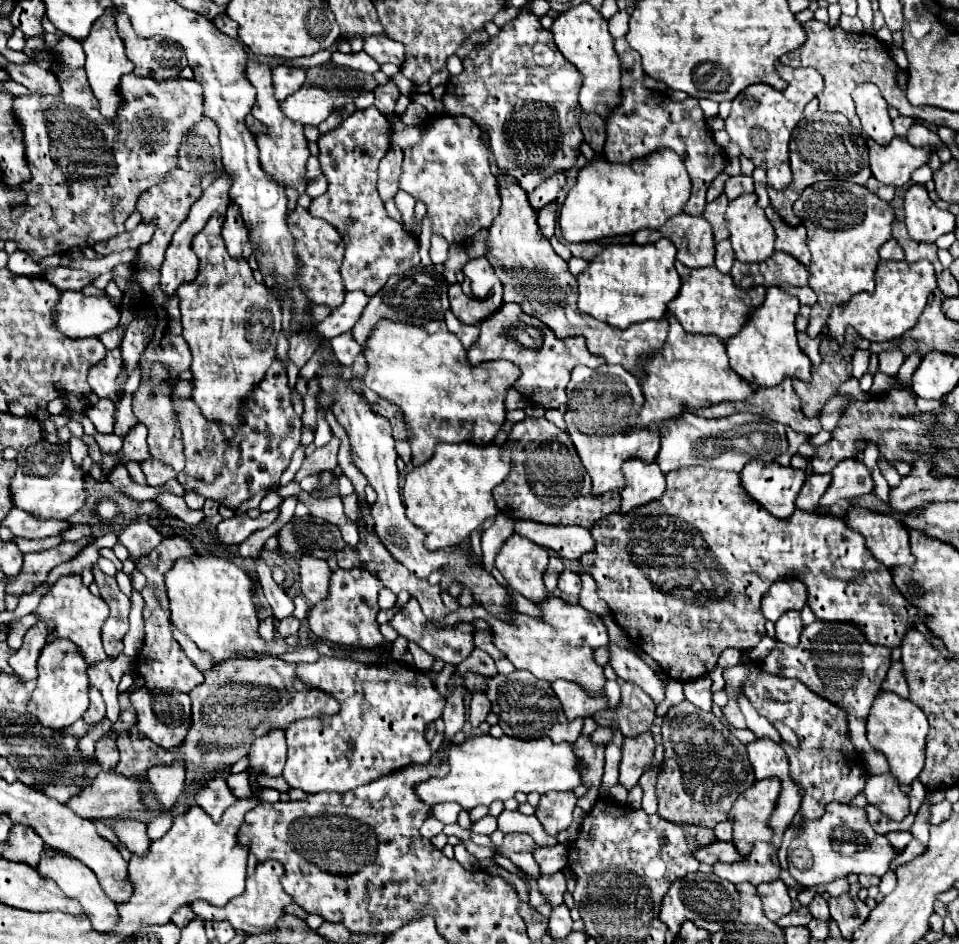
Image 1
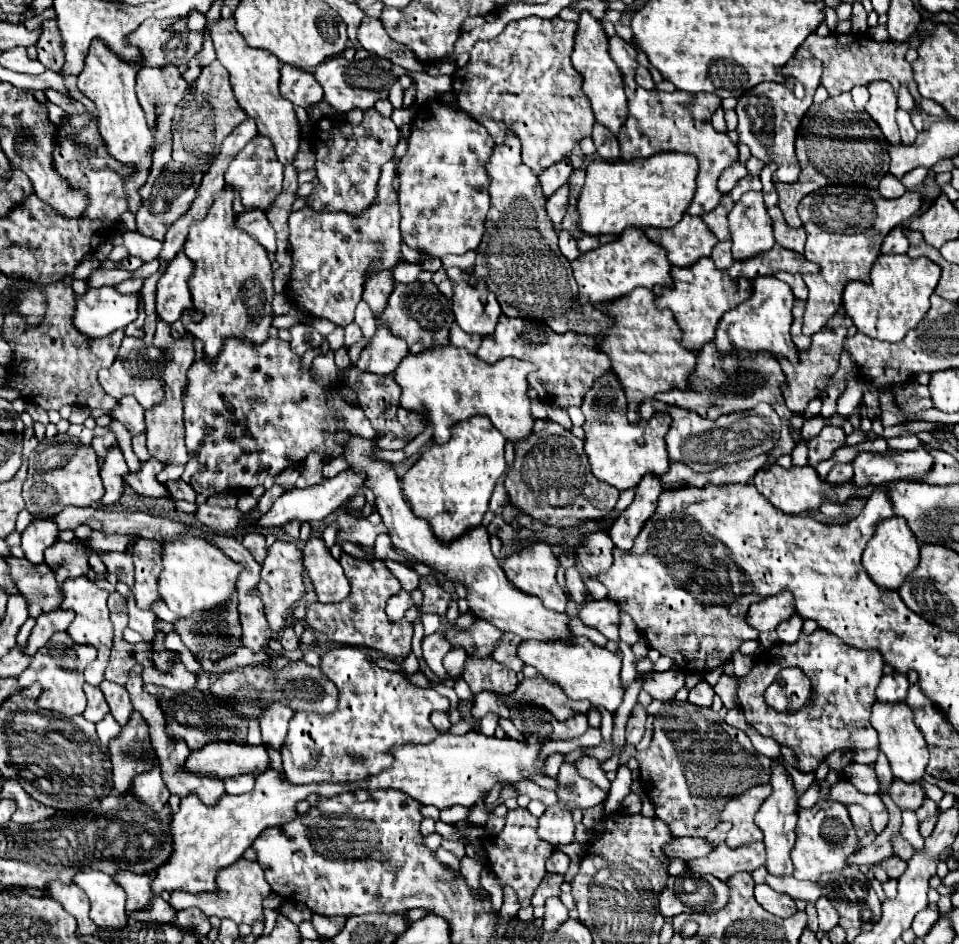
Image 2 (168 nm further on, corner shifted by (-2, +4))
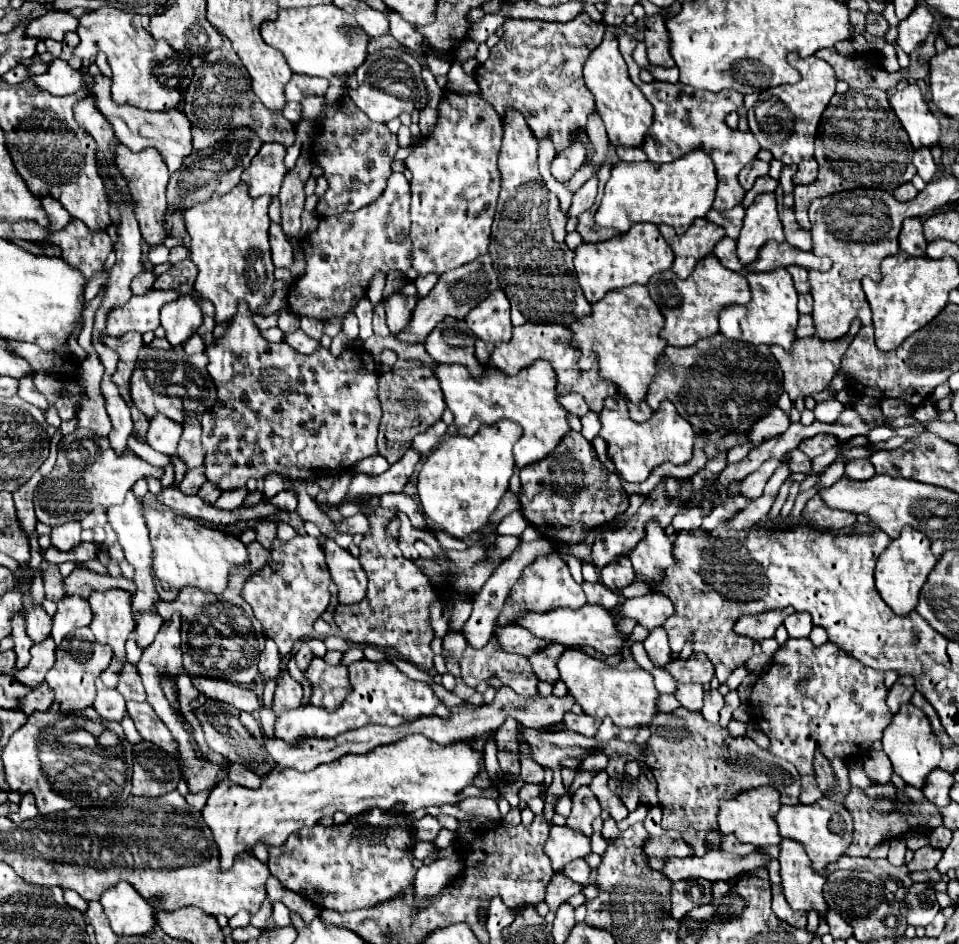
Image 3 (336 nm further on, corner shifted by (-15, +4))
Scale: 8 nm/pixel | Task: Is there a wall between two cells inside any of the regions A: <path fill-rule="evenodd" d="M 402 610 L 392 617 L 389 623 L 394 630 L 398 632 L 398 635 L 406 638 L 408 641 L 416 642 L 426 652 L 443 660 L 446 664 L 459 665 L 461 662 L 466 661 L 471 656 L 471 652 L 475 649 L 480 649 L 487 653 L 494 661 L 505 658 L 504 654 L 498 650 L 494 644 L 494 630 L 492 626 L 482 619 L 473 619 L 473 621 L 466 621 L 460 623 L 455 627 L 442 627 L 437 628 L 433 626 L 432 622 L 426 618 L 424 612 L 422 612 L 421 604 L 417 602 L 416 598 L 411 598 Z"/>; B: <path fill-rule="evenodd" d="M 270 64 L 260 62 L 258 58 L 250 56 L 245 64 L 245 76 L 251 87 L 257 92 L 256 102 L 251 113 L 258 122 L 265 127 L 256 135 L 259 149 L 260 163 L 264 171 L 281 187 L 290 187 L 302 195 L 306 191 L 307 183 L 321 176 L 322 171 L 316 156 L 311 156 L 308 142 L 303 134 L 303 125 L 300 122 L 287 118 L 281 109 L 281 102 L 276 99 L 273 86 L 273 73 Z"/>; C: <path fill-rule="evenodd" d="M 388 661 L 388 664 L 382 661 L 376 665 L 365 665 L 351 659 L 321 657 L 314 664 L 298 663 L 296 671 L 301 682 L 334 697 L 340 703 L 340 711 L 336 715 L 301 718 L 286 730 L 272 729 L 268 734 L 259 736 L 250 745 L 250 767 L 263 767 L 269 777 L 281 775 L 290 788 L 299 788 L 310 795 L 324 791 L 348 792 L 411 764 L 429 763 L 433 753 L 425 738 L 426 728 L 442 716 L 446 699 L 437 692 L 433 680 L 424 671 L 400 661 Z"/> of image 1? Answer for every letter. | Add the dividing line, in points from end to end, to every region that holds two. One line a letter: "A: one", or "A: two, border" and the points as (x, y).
A: two, border (473, 621), (472, 623), (475, 626), (474, 644), (477, 648)
B: two, border (310, 154), (303, 172), (303, 178), (307, 182)
C: two, border (285, 730), (286, 758), (281, 774)

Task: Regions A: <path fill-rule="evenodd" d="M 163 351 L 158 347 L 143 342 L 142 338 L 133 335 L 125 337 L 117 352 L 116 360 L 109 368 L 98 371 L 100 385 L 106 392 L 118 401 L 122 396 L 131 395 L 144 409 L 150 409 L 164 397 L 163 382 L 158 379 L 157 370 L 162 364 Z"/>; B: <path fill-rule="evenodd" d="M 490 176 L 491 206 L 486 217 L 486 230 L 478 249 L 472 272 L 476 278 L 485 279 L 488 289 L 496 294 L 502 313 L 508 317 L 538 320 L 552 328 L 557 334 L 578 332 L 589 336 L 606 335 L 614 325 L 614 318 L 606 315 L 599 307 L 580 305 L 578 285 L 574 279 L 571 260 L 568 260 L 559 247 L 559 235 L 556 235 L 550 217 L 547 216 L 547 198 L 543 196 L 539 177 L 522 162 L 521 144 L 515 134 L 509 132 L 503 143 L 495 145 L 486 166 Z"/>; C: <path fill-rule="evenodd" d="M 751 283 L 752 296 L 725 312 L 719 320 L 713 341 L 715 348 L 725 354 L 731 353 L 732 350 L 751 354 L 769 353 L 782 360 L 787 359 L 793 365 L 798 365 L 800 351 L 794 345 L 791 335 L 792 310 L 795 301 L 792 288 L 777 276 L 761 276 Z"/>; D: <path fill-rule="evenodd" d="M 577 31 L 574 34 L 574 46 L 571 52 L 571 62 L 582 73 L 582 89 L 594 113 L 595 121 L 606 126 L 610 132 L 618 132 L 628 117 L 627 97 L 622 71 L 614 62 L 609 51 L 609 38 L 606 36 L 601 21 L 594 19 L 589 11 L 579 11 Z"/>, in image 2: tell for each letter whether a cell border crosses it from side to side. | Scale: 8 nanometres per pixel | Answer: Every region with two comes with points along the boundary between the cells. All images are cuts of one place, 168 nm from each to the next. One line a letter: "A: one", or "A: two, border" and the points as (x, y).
A: one
B: one
C: one
D: one

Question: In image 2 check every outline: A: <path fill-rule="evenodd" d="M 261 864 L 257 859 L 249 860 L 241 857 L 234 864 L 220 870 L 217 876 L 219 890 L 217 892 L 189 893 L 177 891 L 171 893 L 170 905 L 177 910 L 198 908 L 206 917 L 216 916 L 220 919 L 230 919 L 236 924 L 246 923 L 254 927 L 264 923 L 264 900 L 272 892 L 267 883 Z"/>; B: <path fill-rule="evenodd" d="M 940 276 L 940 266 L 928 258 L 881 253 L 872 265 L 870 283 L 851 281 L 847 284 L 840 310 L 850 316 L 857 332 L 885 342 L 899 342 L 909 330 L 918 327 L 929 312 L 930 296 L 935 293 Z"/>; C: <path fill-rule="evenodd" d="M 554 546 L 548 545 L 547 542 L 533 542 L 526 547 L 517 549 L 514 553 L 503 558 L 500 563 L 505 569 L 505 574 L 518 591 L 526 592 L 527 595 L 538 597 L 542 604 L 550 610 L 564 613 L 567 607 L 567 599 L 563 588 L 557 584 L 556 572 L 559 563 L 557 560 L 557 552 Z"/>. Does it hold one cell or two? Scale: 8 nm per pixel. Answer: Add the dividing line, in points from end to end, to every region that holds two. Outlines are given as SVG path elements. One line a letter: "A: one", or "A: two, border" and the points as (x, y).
A: one
B: one
C: one

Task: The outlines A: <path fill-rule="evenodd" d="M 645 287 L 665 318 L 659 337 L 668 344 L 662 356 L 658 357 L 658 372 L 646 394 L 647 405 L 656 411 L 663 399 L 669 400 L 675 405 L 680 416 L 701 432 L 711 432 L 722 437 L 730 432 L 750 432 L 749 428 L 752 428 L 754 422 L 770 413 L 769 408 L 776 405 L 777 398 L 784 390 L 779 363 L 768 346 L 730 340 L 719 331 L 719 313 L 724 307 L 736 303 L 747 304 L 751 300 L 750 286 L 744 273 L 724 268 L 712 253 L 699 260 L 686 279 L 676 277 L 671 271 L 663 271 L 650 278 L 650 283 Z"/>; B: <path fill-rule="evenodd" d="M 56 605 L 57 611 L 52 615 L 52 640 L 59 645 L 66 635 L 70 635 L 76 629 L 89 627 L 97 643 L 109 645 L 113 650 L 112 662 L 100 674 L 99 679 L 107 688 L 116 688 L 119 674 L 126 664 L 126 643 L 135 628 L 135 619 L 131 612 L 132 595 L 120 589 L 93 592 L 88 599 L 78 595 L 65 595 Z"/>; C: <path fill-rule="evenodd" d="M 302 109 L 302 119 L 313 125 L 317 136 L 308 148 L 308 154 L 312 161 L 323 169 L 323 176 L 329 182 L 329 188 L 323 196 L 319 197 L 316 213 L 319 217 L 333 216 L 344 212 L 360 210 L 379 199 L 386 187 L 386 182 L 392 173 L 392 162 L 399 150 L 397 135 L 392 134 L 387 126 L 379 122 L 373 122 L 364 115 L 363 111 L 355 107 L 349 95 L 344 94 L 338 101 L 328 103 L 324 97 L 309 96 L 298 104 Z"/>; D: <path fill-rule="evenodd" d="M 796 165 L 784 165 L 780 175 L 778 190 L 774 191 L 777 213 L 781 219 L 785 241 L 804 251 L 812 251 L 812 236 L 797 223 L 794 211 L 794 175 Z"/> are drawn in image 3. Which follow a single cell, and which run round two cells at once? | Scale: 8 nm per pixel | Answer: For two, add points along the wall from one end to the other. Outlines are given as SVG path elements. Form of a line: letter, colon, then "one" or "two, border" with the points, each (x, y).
A: two, border (719, 333), (716, 332), (699, 338), (687, 346), (667, 345)
B: two, border (88, 599), (87, 602), (93, 613), (93, 617), (88, 624), (89, 626)
C: one
D: two, border (779, 184), (783, 192), (783, 203), (793, 209)

